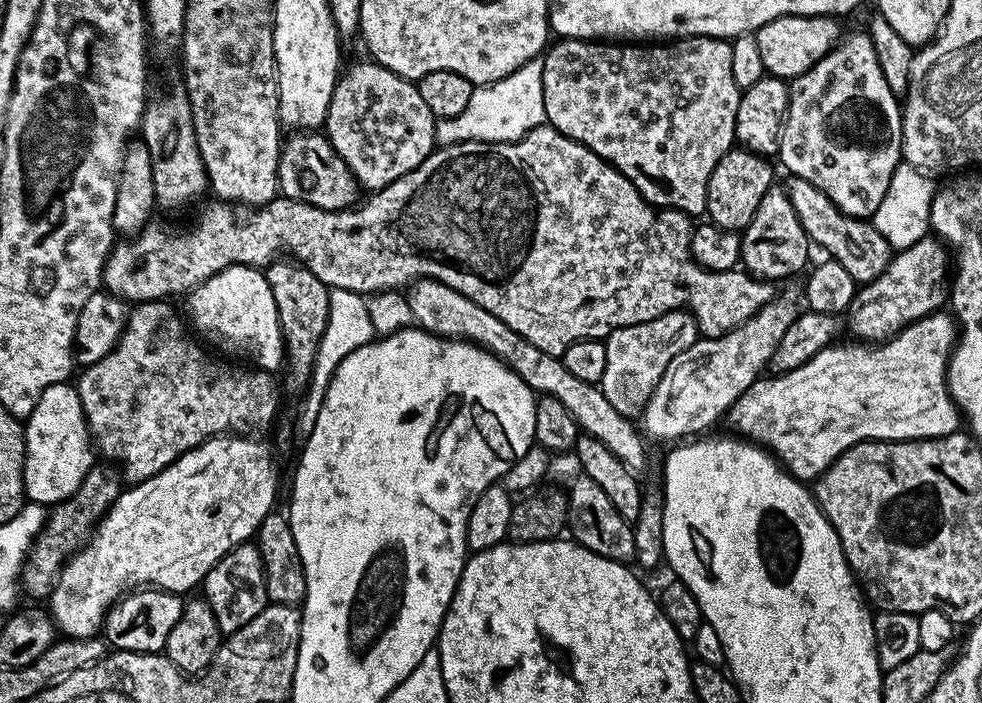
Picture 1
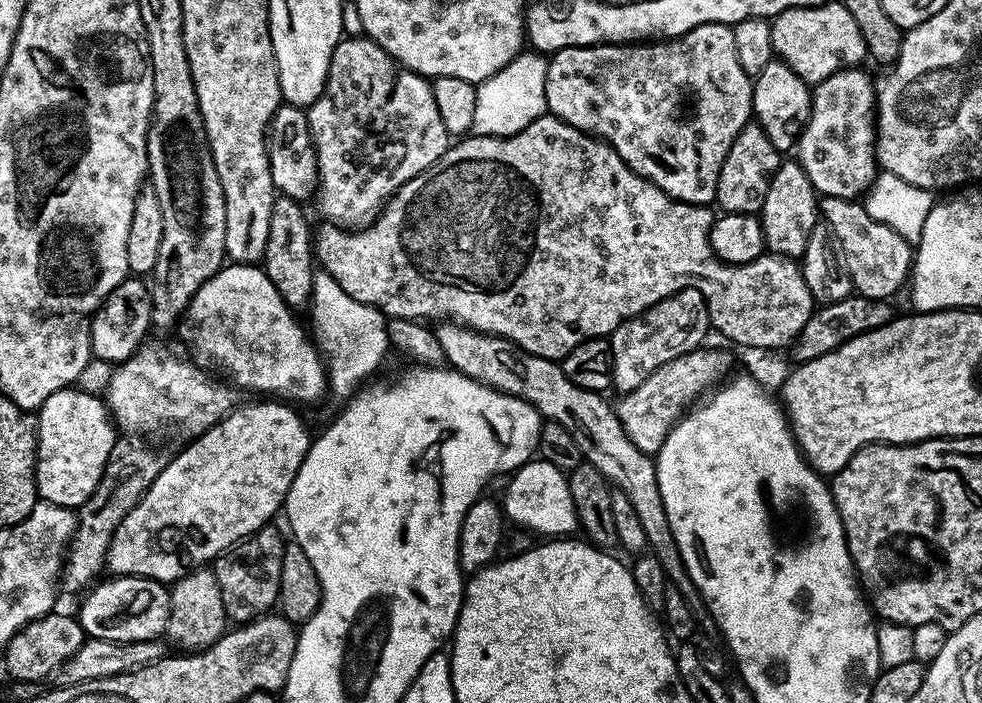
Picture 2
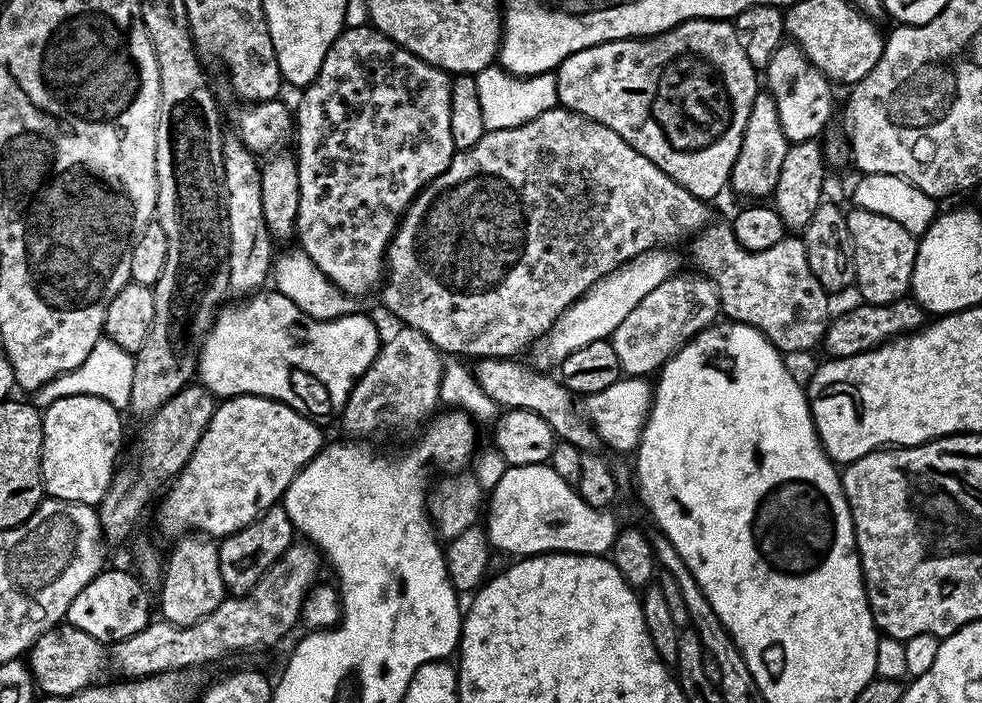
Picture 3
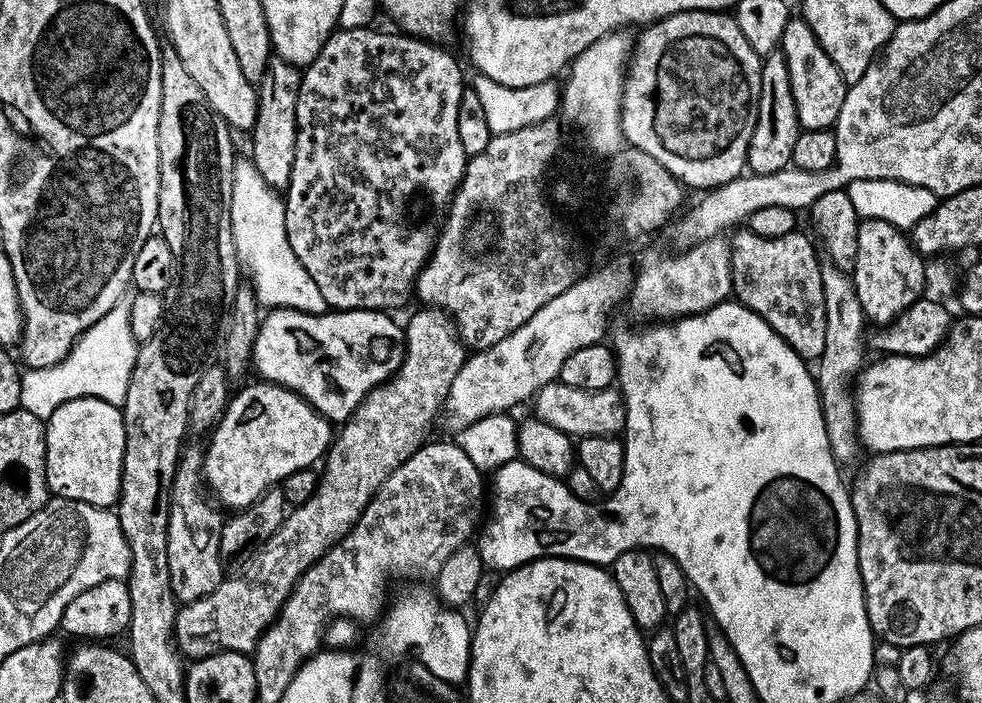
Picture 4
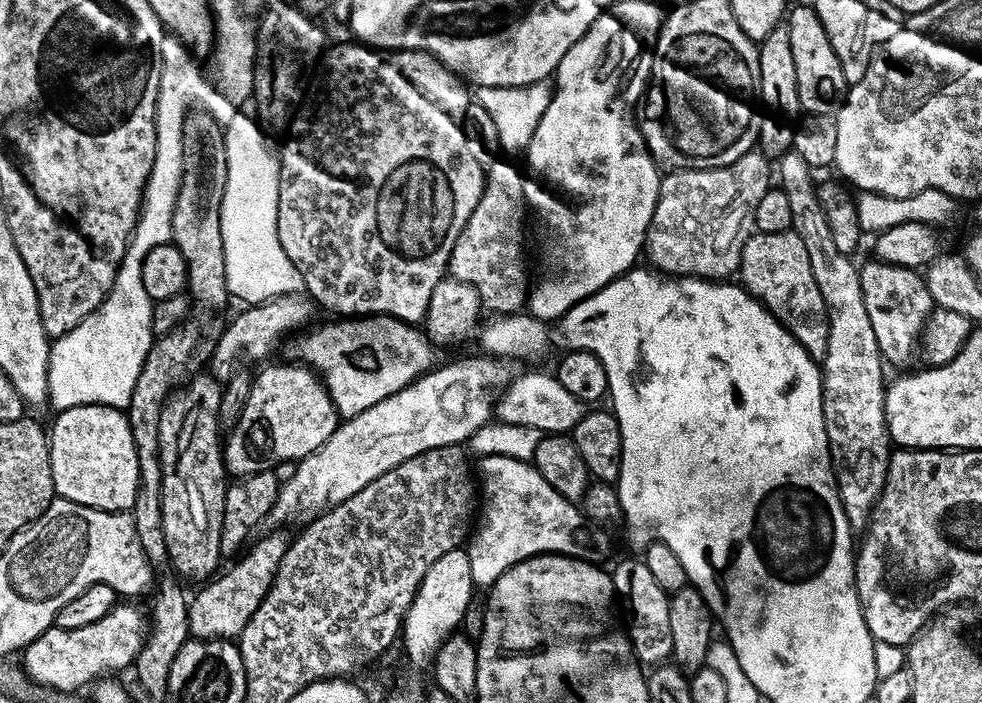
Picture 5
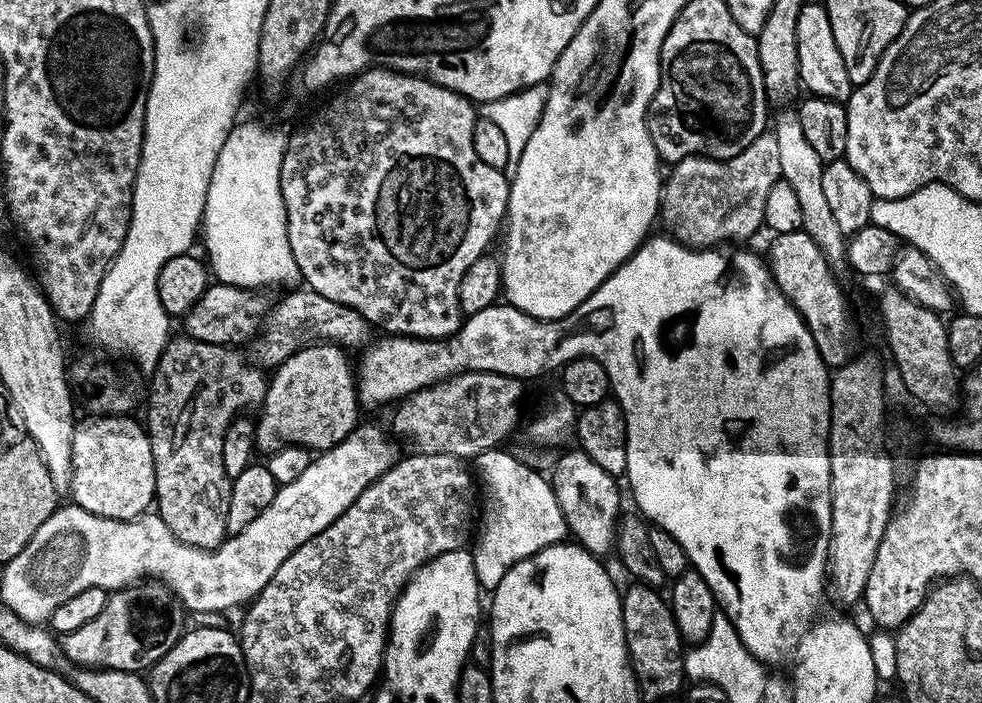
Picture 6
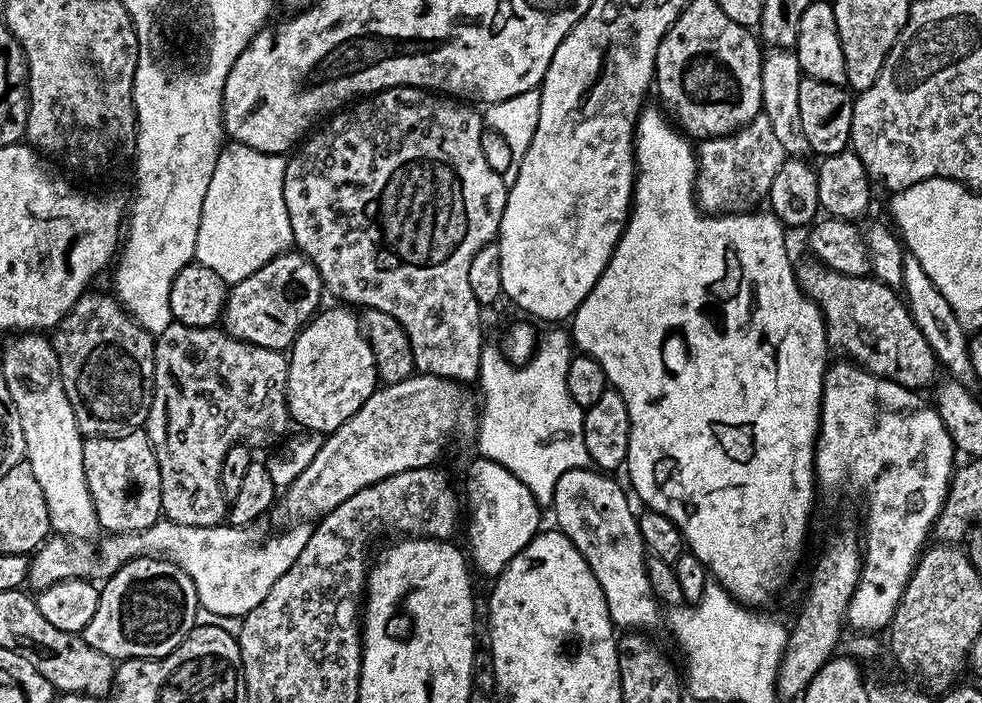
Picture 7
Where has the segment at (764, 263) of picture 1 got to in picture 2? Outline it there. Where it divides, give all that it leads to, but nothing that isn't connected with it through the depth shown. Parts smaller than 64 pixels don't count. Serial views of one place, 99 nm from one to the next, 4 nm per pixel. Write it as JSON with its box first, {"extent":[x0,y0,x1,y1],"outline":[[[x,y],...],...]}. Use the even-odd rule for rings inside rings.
{"extent":[758,159,818,258],"outline":[[[788,159],[772,175],[770,190],[766,190],[766,202],[762,202],[758,215],[764,231],[765,249],[774,256],[800,258],[818,222],[818,193],[799,162]]]}

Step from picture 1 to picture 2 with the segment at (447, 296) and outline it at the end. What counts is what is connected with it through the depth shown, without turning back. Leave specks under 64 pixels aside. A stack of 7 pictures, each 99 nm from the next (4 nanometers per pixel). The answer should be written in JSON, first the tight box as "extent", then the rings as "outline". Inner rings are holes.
{"extent":[434,322,706,618],"outline":[[[455,322],[437,323],[434,331],[445,361],[456,371],[482,382],[495,392],[522,398],[535,406],[544,420],[553,420],[558,422],[558,426],[566,426],[566,430],[570,430],[570,438],[578,442],[578,450],[582,450],[584,460],[594,465],[615,491],[630,498],[630,506],[634,506],[642,521],[642,530],[646,530],[647,551],[662,562],[662,570],[666,570],[670,583],[682,590],[693,614],[697,618],[703,617],[706,612],[704,600],[682,562],[678,542],[674,542],[674,530],[670,530],[670,518],[666,518],[666,506],[662,506],[655,459],[630,442],[615,407],[611,403],[608,405],[601,393],[574,386],[557,361],[530,354],[506,338],[475,332],[473,328]]]}

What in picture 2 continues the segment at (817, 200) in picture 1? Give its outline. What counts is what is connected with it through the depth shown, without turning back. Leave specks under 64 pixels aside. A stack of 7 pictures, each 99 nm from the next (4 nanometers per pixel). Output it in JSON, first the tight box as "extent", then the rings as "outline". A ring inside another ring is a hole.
{"extent":[818,196,914,300],"outline":[[[820,196],[818,212],[823,223],[831,228],[832,235],[836,237],[843,263],[852,279],[852,287],[859,295],[871,300],[888,300],[903,284],[905,287],[909,283],[914,259],[913,245],[902,238],[902,234],[894,234],[890,226],[870,218],[863,203],[846,198]]]}

